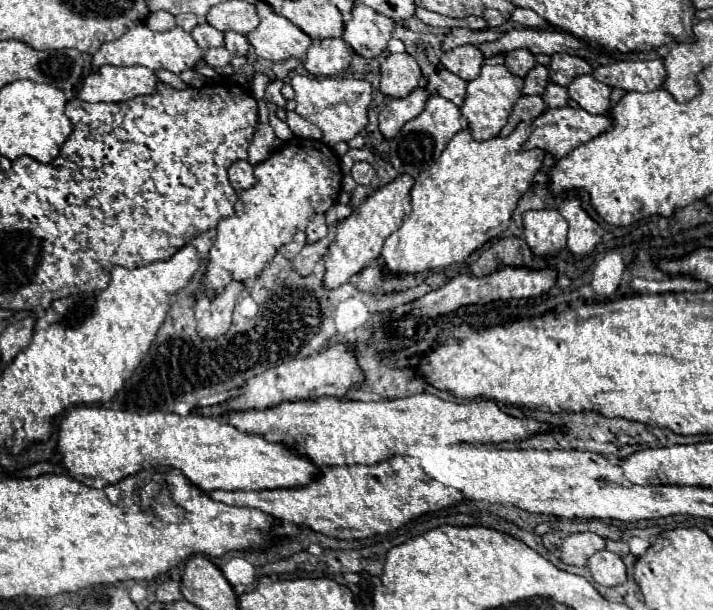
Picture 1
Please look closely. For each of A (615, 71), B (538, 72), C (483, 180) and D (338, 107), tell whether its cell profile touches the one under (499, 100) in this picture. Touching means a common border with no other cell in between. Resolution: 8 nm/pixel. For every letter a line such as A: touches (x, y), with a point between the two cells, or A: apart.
A: apart
B: touches (522, 86)
C: touches (478, 140)
D: apart

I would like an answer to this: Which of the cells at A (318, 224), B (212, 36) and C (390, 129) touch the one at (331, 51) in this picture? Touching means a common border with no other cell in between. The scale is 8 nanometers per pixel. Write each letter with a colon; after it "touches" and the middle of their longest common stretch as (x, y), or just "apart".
A: apart
B: apart
C: apart

